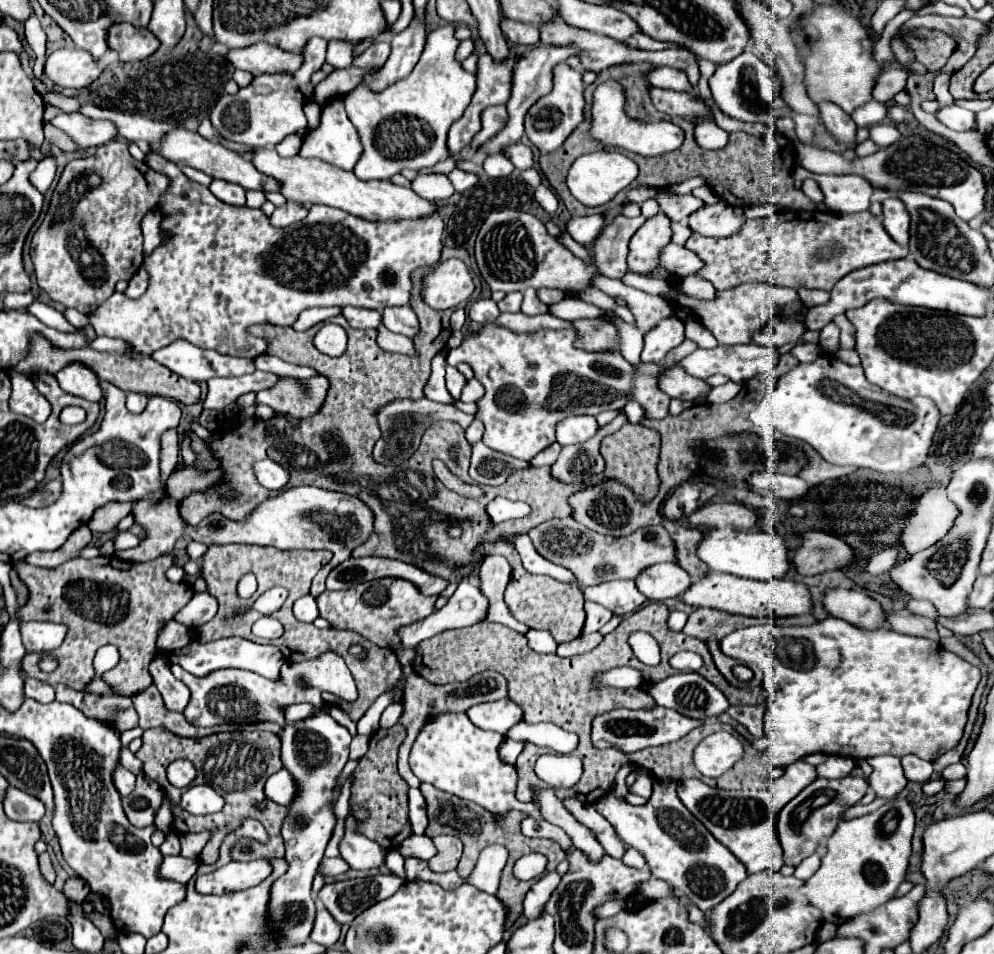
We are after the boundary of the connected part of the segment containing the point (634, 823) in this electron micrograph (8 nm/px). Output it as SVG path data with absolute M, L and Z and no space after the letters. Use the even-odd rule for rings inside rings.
M652 777L652 781L654 781L654 789L648 803L634 807L622 803L612 793L607 793L596 804L596 809L608 819L616 835L626 845L632 845L646 857L646 863L652 869L652 877L670 883L674 889L682 891L696 907L708 913L718 903L722 903L728 895L732 895L738 883L742 883L748 877L746 869L682 805L682 801L676 795L676 781L656 779L656 777Z

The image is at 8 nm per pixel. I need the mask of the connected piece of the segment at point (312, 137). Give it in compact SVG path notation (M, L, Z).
M334 99L334 103L324 107L320 127L308 133L306 141L302 143L300 155L316 157L346 171L352 171L364 147L358 131L344 115L344 107L340 107L340 103L340 99Z

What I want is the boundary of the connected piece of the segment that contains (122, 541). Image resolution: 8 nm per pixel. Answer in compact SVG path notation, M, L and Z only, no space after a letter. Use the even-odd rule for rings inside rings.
M122 531L114 537L114 551L126 551L126 545L138 545L138 537L130 531Z

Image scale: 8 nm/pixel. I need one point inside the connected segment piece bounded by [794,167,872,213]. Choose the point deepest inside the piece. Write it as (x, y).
(846, 194)

